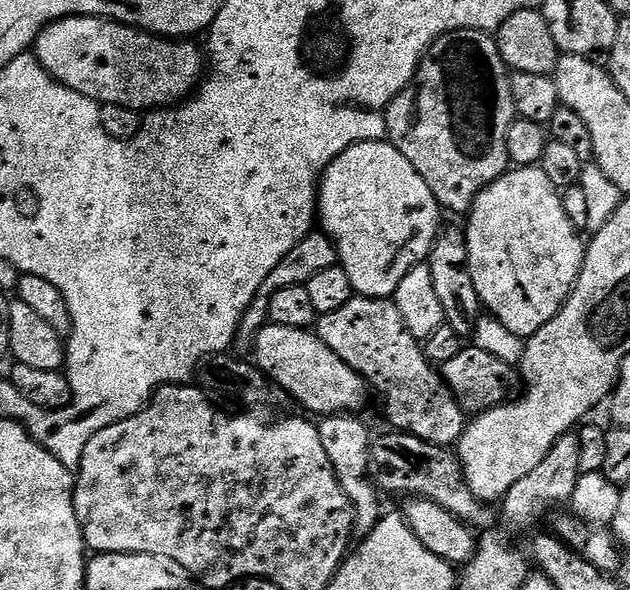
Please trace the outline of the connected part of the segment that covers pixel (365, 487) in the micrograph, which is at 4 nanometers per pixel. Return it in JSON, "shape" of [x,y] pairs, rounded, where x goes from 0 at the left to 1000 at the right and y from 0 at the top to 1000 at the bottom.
{"shape":[[[563,700],[521,703],[505,719],[505,727],[510,734],[510,754],[516,754],[522,768],[522,781],[529,788],[535,815],[563,859],[563,898],[571,908],[578,908],[595,895],[605,878],[605,839],[587,808],[592,736],[589,737],[587,727],[570,708]]]}

